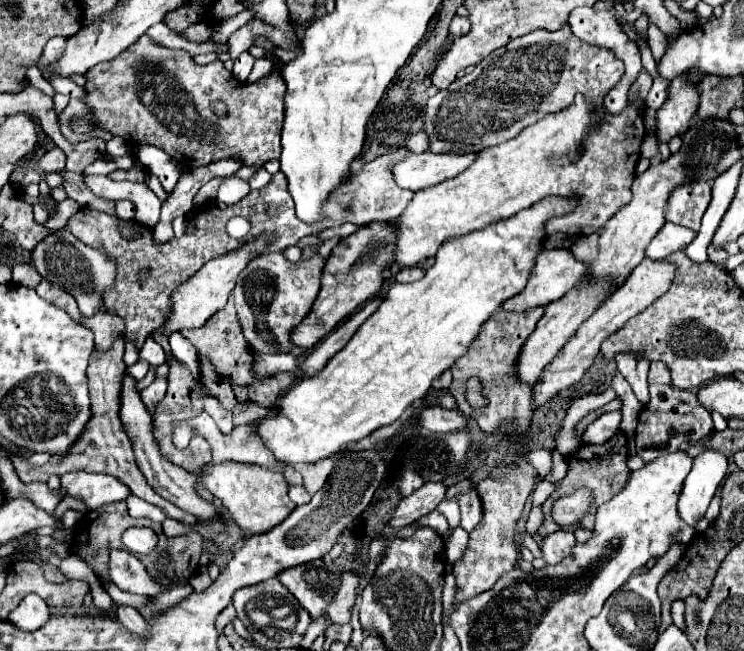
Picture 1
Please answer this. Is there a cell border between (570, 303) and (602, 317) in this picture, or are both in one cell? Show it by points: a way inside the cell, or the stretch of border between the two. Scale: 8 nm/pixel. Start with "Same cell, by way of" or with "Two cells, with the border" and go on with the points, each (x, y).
Two cells, with the border (555, 356), (567, 343), (567, 340), (577, 331), (577, 328), (603, 304), (615, 288)

